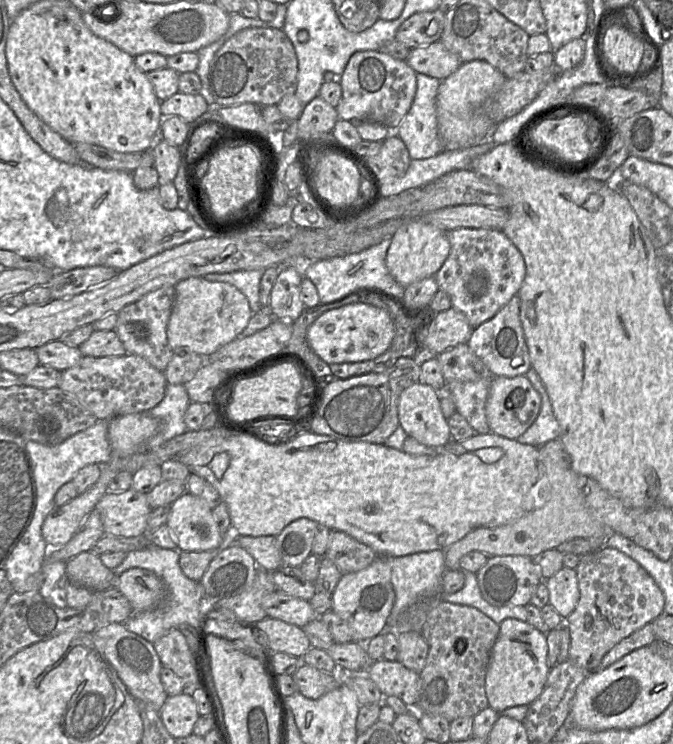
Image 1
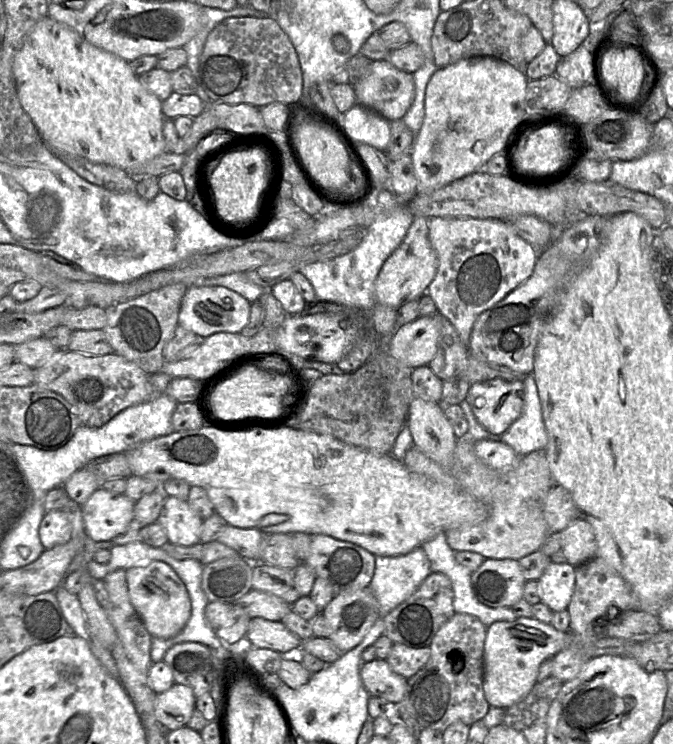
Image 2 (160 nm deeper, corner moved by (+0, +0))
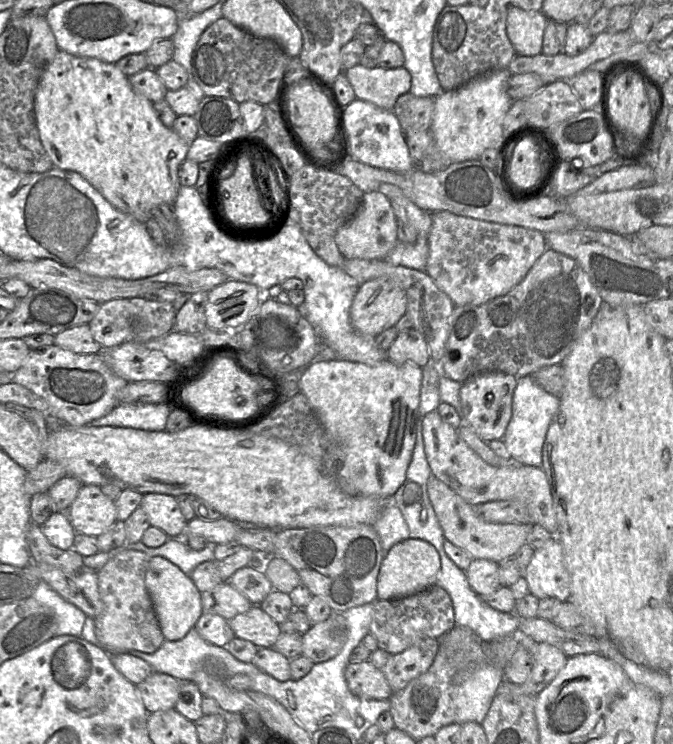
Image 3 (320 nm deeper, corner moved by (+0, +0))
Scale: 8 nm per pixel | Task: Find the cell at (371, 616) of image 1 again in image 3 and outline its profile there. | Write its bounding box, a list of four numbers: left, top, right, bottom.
[302,612,348,664]

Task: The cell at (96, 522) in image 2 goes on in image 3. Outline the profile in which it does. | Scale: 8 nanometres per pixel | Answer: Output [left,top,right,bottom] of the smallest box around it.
[66,485,117,537]

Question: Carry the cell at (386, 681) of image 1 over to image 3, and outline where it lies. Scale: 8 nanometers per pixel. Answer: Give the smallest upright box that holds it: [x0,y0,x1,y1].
[345,661,393,700]

